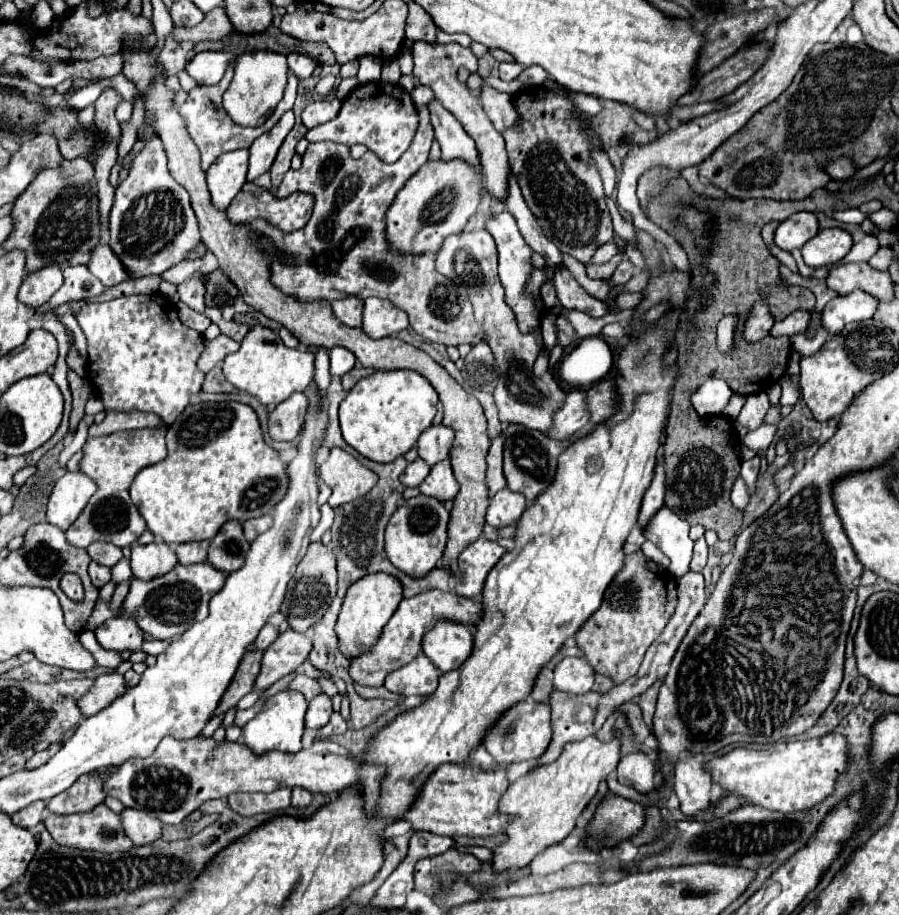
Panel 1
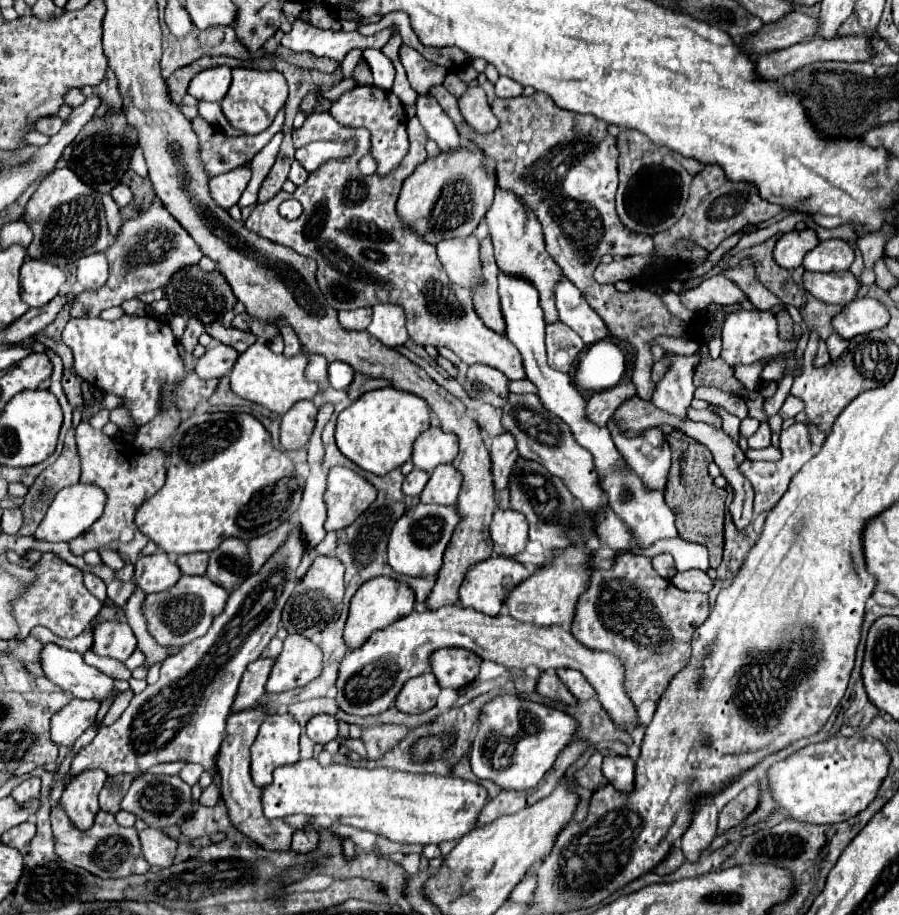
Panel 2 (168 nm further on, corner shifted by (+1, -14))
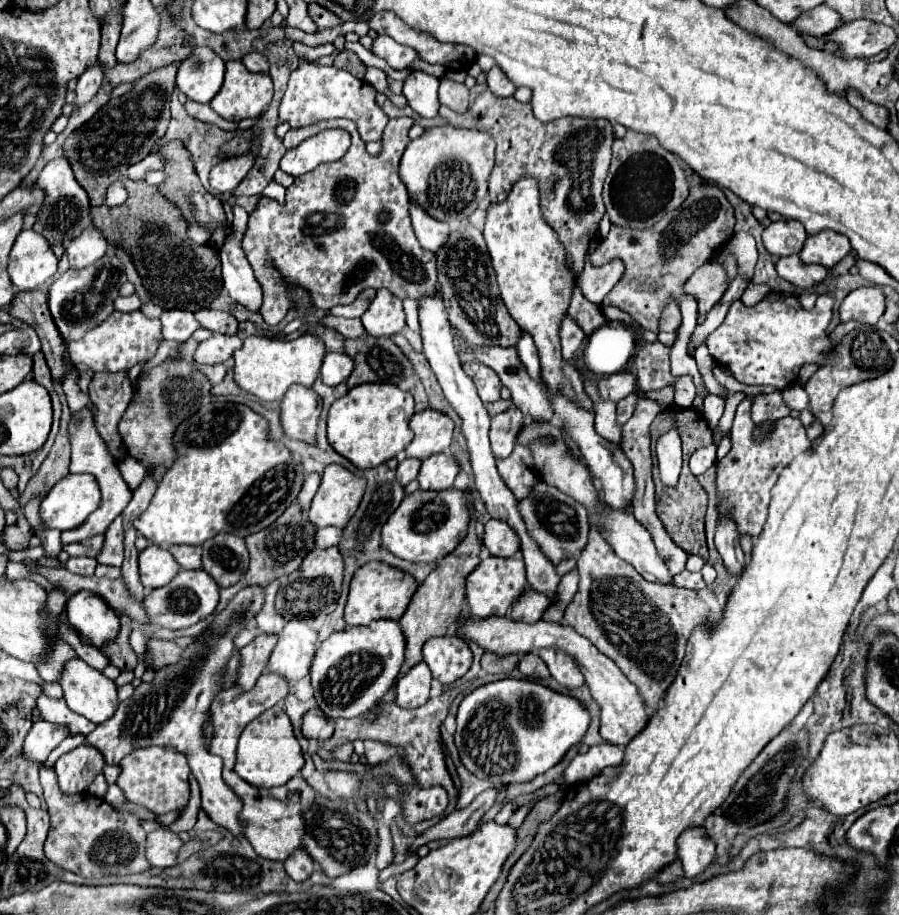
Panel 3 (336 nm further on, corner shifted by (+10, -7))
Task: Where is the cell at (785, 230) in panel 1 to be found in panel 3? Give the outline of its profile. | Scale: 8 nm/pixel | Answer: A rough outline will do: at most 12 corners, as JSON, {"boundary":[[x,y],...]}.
{"boundary":[[780,219],[762,233],[774,257],[798,253],[804,245],[804,225]]}

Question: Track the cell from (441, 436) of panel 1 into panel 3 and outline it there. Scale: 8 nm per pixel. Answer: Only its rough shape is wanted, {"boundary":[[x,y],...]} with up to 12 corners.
{"boundary":[[426,407],[412,415],[406,455],[424,461],[450,447],[454,421]]}

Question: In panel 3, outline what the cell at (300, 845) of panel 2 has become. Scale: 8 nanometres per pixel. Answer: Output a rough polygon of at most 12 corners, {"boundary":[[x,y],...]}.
{"boundary":[[298,849],[284,861],[286,873],[298,883],[314,871],[310,855]]}

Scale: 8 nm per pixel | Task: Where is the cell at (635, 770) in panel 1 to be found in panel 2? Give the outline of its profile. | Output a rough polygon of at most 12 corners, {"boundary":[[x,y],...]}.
{"boundary":[[605,758],[603,774],[619,792],[633,792],[635,762]]}

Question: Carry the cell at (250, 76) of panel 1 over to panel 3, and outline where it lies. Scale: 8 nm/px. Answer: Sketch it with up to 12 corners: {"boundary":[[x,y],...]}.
{"boundary":[[226,63],[210,107],[226,121],[258,117],[272,79]]}

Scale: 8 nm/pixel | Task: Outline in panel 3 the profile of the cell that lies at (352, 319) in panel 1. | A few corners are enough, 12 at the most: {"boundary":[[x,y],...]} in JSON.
{"boundary":[[364,289],[354,303],[338,305],[330,313],[338,317],[362,317],[376,289]]}

